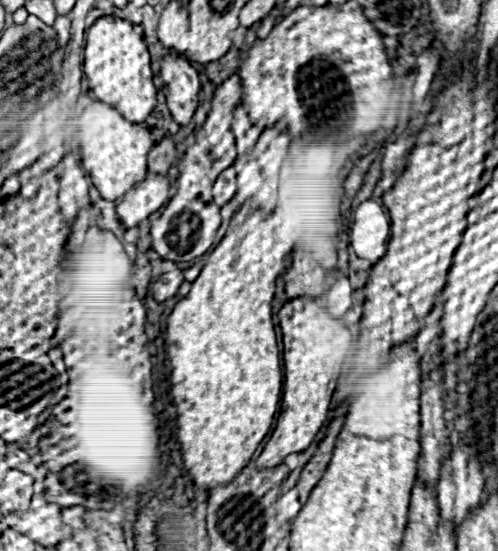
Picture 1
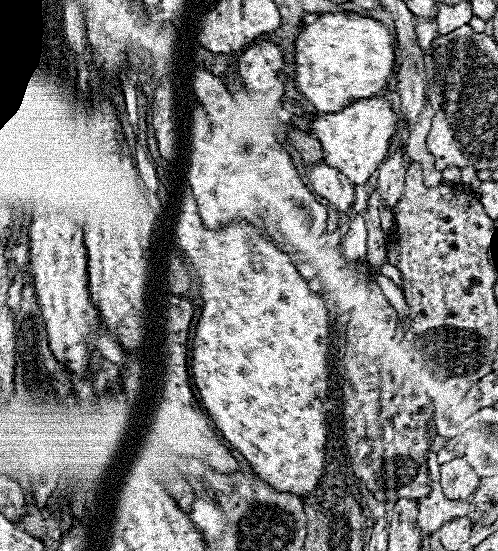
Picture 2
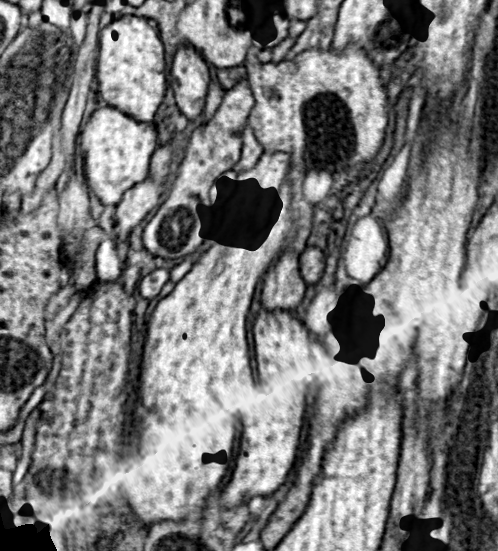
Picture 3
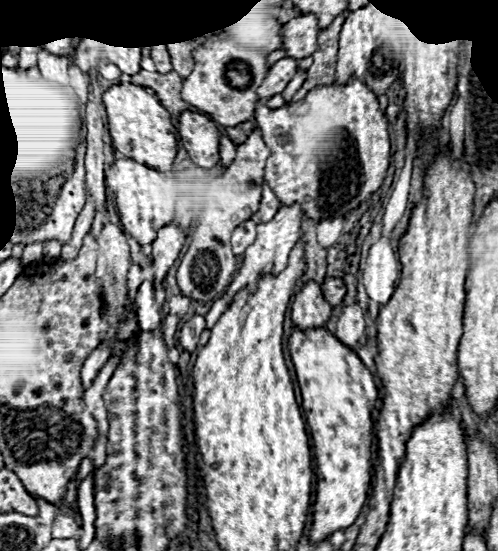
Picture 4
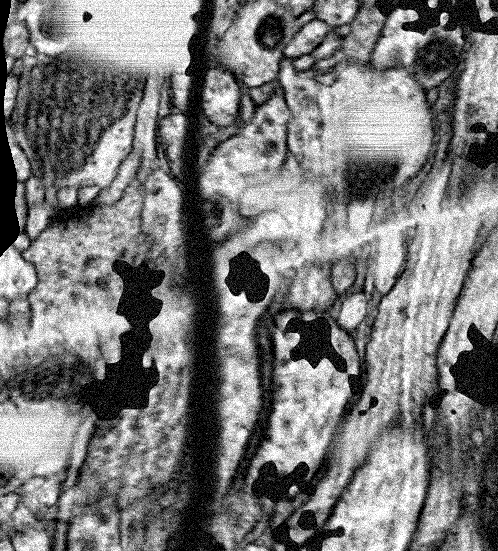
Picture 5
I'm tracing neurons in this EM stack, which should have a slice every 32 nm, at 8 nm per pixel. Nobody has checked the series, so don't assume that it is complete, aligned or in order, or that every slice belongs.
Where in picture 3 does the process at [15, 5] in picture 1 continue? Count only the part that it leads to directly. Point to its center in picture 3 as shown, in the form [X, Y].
[31, 0]

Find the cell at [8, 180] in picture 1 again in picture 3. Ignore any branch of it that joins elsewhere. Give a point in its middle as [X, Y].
[12, 201]

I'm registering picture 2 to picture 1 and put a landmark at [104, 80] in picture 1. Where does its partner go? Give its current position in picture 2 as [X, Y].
[366, 76]

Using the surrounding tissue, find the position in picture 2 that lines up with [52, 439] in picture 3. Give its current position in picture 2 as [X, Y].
[407, 433]

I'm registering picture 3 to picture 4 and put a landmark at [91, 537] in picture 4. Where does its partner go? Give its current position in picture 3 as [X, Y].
[26, 469]

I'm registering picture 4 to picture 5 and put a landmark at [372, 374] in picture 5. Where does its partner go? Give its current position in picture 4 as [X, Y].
[390, 386]

